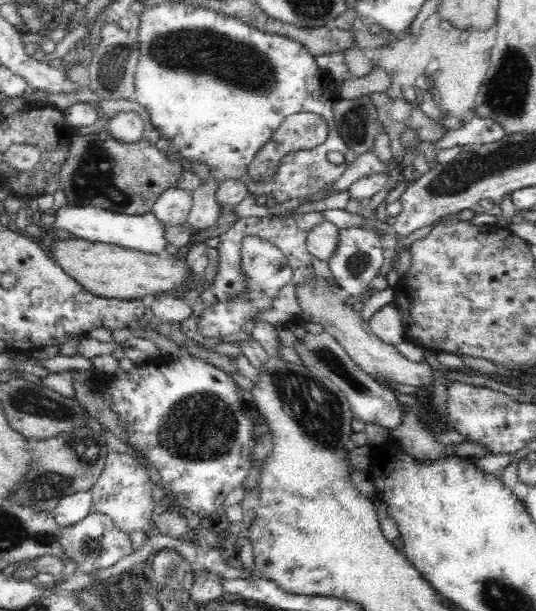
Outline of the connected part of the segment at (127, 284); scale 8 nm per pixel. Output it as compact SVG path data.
M70 235L63 240L55 240L46 249L46 254L60 266L70 278L76 280L86 293L97 298L112 298L117 300L144 299L146 295L168 293L178 289L183 283L188 283L188 266L184 256L152 255L126 249L126 247L90 242Z

